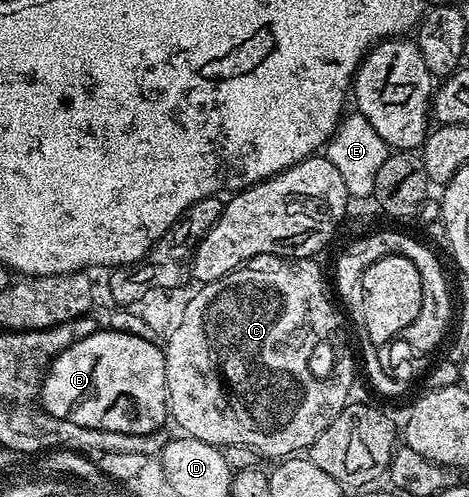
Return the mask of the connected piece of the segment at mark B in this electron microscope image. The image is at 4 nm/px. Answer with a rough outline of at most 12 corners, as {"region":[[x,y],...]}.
{"region":[[97,328],[52,359],[44,412],[130,434],[170,418],[164,351]]}

